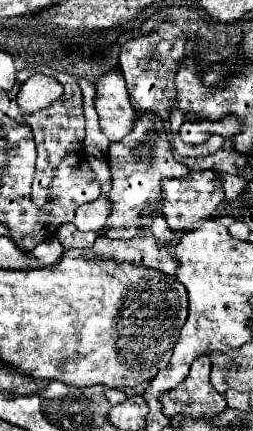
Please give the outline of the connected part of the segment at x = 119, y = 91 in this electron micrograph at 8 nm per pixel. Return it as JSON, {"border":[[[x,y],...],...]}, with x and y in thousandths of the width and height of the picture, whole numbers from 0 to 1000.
{"border":[[[431,160],[391,179],[375,253],[391,262],[391,295],[431,327],[478,327],[518,309],[542,258],[518,244],[494,183],[470,160]]]}

